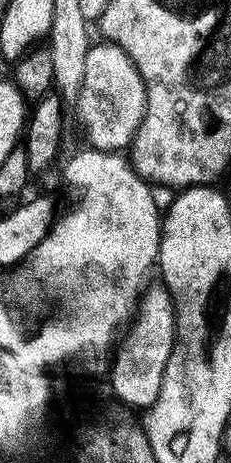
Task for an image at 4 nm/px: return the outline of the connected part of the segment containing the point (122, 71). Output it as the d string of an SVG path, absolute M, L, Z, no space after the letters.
M100 42L86 54L86 74L75 104L90 147L100 152L120 152L123 148L125 151L131 149L148 113L148 87L126 50L116 44Z

